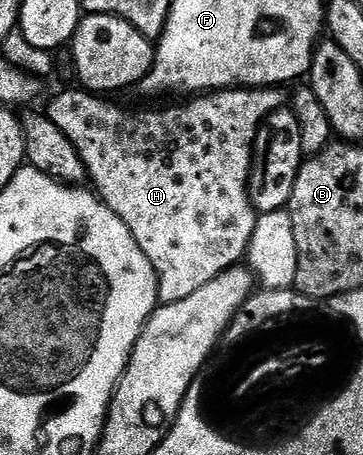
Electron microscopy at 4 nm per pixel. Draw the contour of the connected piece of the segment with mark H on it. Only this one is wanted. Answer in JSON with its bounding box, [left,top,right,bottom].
[45,87,285,303]

